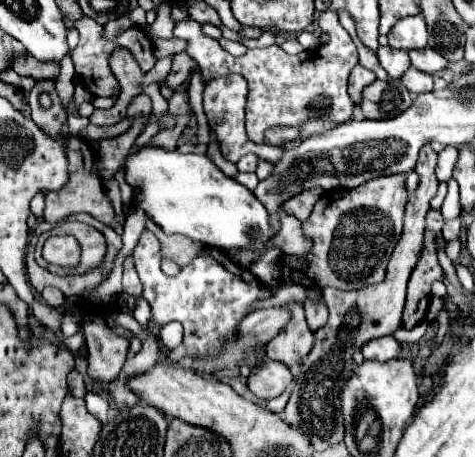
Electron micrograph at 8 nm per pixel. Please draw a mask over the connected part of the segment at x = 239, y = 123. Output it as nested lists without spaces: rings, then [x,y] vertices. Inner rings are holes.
[[[230,74],[230,76],[210,80],[206,84],[206,88],[204,88],[204,112],[208,116],[210,130],[216,134],[222,156],[232,164],[236,164],[248,152],[254,152],[260,158],[268,160],[268,162],[276,162],[280,158],[280,154],[282,154],[282,148],[274,148],[274,146],[266,146],[266,144],[254,144],[246,136],[246,130],[244,130],[246,94],[248,94],[248,86],[246,86],[246,80],[240,74]]]

